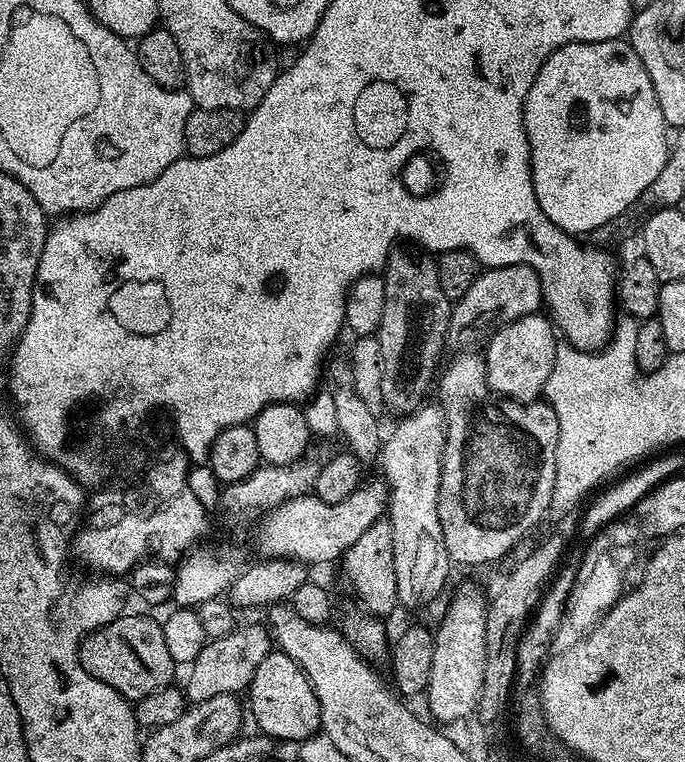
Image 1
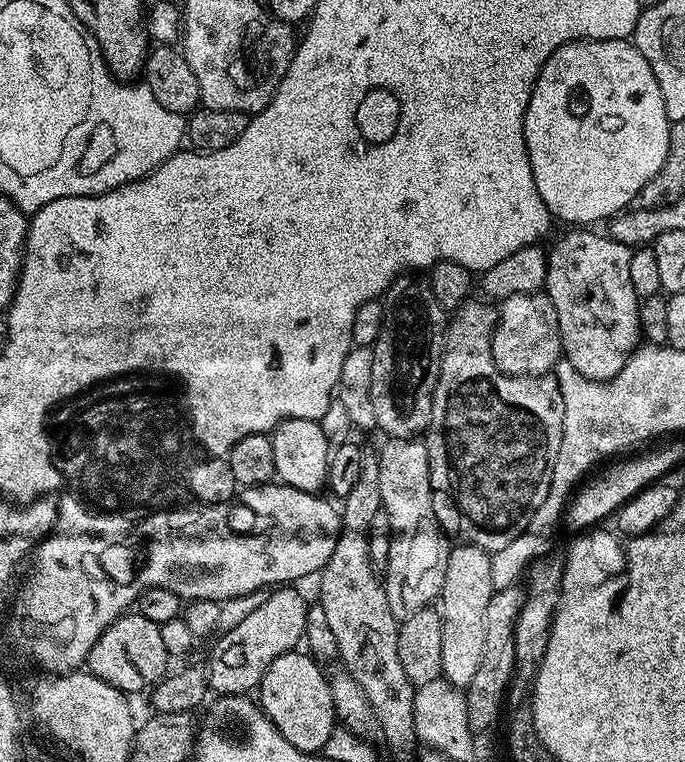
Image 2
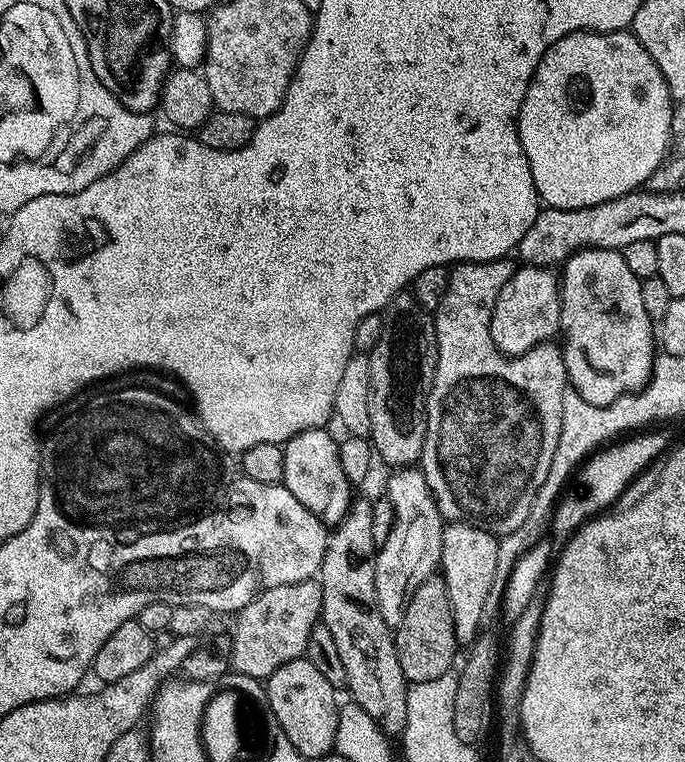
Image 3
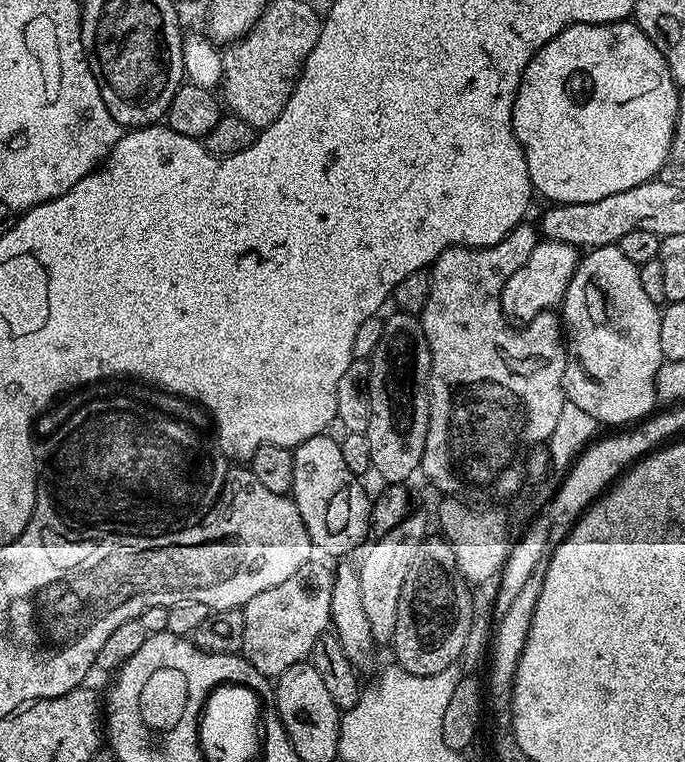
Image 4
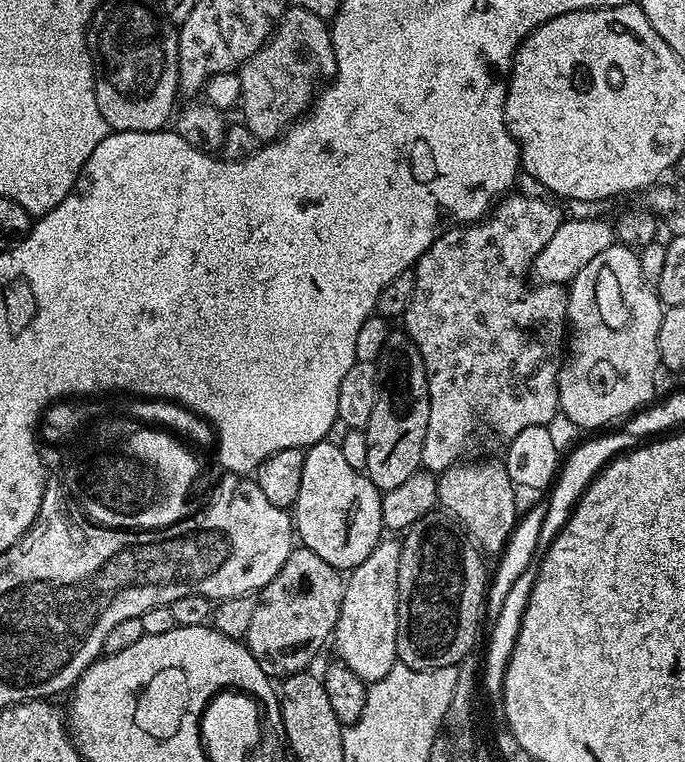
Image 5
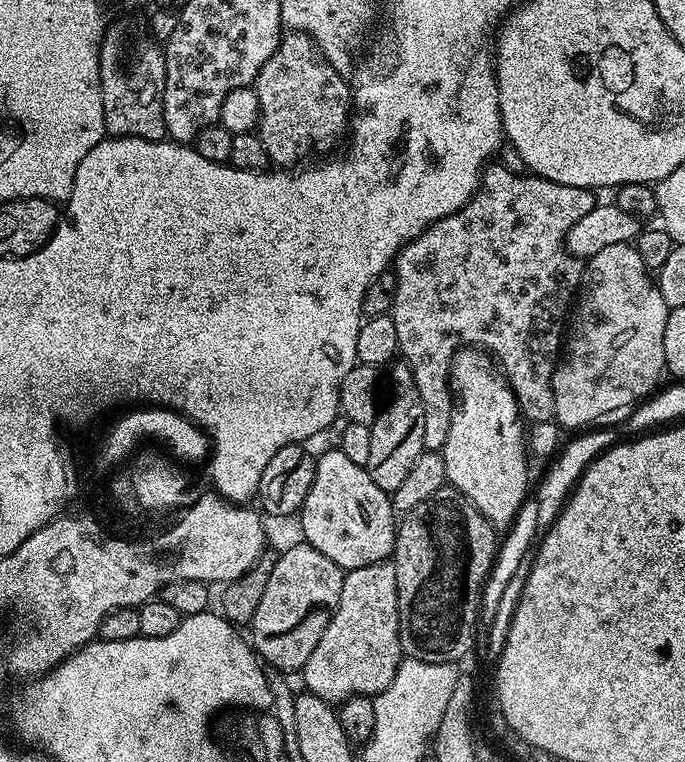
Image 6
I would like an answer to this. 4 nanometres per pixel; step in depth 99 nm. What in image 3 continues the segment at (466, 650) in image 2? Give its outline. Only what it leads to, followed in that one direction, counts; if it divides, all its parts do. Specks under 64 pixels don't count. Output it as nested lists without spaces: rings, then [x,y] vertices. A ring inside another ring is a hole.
[[[448,522],[444,525],[439,571],[450,594],[457,645],[471,646],[481,635],[482,606],[485,606],[486,594],[494,583],[494,570],[498,570],[499,545],[497,537],[477,525],[463,522]]]

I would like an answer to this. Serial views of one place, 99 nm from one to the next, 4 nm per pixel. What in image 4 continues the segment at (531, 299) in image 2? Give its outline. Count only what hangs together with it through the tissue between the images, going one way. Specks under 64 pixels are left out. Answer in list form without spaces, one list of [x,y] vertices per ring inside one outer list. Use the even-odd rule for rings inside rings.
[[[547,238],[536,243],[530,258],[526,258],[526,262],[522,262],[522,266],[510,274],[502,290],[500,305],[509,321],[527,322],[538,314],[555,309],[563,301],[570,278],[574,278],[574,270],[581,259],[581,253],[572,244]]]

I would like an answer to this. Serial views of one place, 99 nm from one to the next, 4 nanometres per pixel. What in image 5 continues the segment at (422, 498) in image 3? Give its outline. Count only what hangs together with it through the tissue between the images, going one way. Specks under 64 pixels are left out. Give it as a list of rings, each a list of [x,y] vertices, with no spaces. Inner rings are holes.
[[[396,538],[381,539],[374,550],[370,550],[370,558],[358,567],[351,569],[344,586],[342,610],[336,623],[334,645],[339,663],[354,670],[366,682],[381,680],[390,674],[390,670],[398,663],[396,658],[396,643],[400,633],[400,619],[398,618],[398,562],[400,561],[401,541]]]

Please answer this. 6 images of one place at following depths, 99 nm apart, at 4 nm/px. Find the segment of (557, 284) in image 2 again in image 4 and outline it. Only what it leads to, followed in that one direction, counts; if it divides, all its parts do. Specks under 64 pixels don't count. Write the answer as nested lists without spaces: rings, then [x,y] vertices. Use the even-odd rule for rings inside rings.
[[[608,244],[605,248],[593,248],[581,259],[574,270],[574,278],[570,278],[570,286],[566,290],[562,301],[562,324],[566,329],[566,347],[568,349],[568,361],[566,362],[566,374],[564,375],[564,394],[567,403],[578,406],[578,410],[586,410],[586,414],[590,414],[590,418],[596,420],[597,425],[604,424],[632,424],[643,421],[645,418],[653,415],[654,409],[658,404],[656,395],[656,375],[660,369],[660,365],[665,363],[662,354],[662,345],[658,326],[660,325],[661,305],[650,302],[646,290],[642,290],[642,278],[640,277],[640,269],[634,262],[630,262],[630,258],[626,258],[626,254],[622,254],[622,250],[615,244]]]

